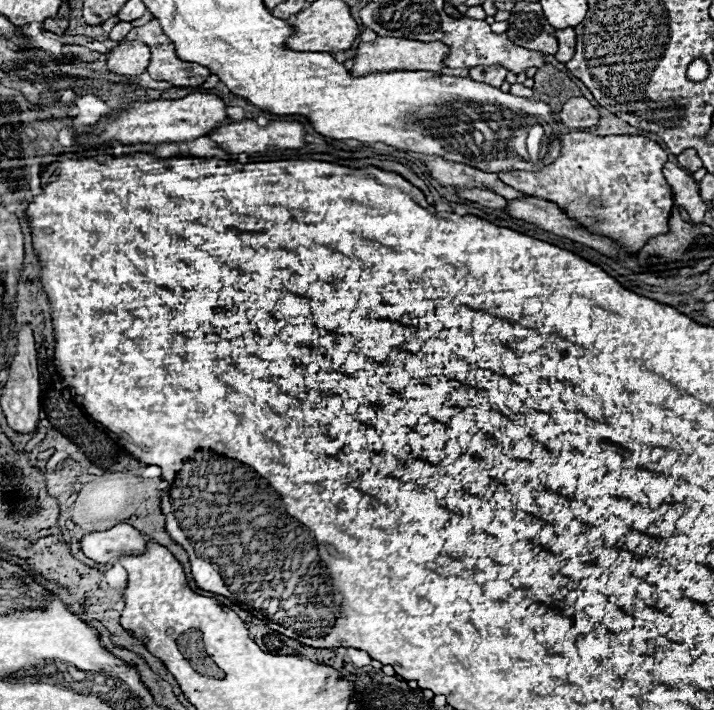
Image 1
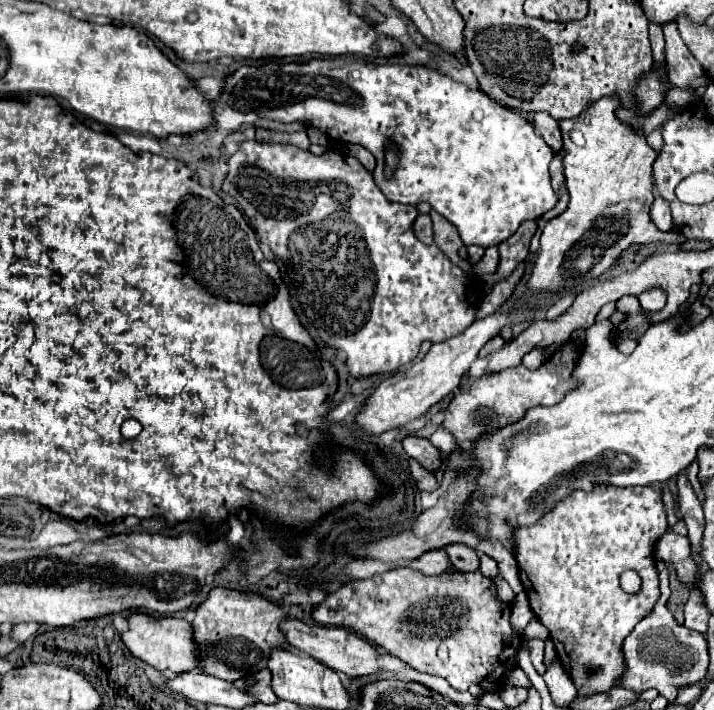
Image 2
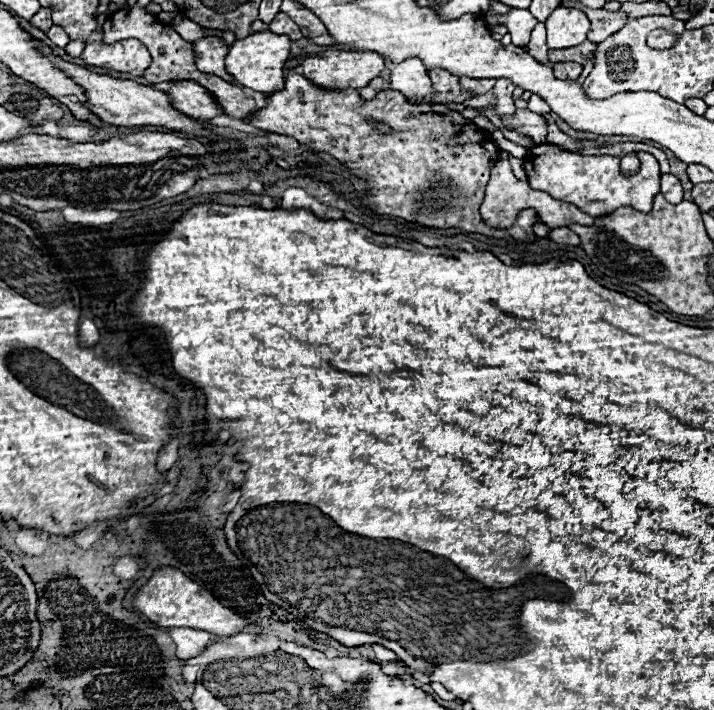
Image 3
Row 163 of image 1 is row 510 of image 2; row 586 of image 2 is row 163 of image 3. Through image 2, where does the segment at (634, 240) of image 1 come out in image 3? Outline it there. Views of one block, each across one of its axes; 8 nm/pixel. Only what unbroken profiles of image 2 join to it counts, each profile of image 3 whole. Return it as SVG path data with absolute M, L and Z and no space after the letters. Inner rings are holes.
M540 144L530 148L528 156L524 158L524 166L528 172L528 184L534 190L548 192L556 200L576 204L582 212L592 216L604 216L614 212L622 206L632 206L640 212L652 210L652 200L660 192L660 166L658 160L650 154L638 154L640 170L634 176L624 176L620 172L620 158L618 156L580 156L568 150L562 150L552 144ZM582 194L582 202L580 202ZM598 212L598 214L596 214Z

